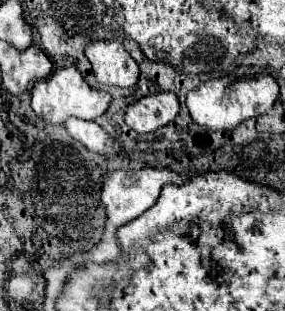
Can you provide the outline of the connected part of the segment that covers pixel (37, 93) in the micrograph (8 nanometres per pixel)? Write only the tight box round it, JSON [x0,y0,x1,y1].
[32,67,110,125]

